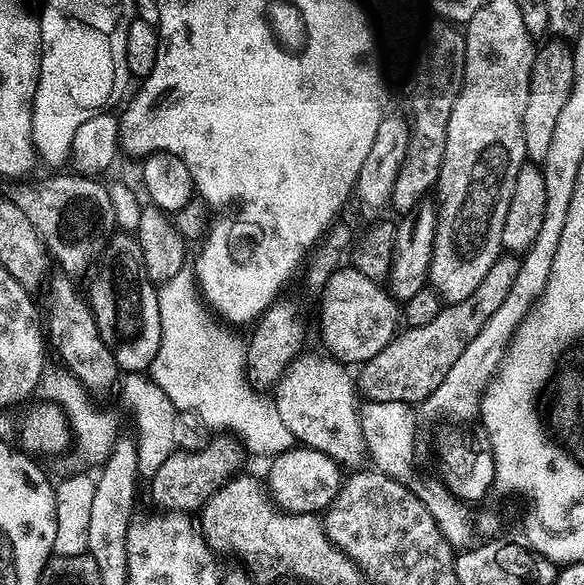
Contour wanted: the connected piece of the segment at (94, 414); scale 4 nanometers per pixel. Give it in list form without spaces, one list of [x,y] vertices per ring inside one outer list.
[[[46,365],[35,391],[36,397],[41,397],[39,399],[42,403],[52,404],[61,409],[62,413],[65,414],[66,421],[69,422],[71,442],[75,450],[77,446],[78,456],[87,465],[94,466],[94,468],[100,467],[109,459],[109,454],[113,451],[113,445],[119,440],[117,422],[107,411],[97,410],[89,391],[65,365],[56,365]]]

